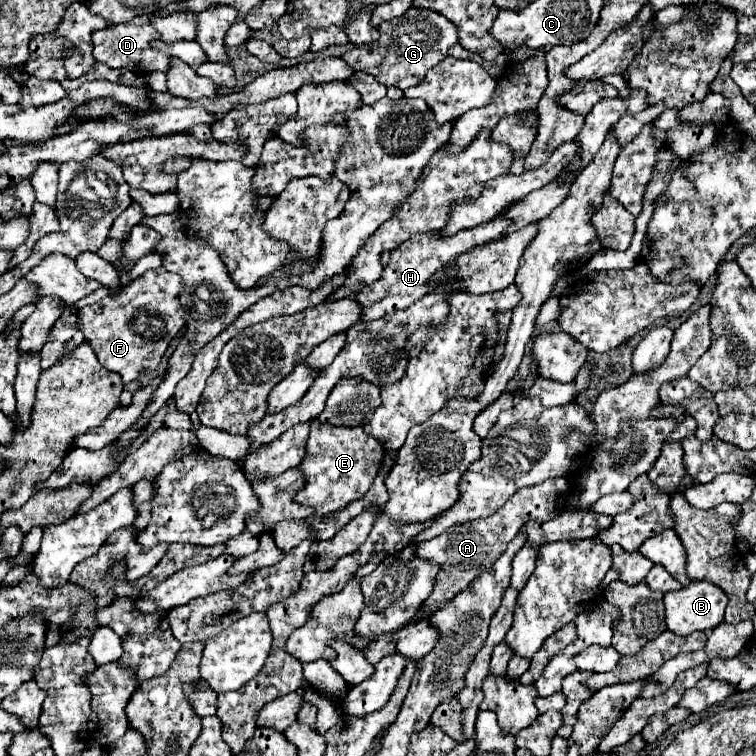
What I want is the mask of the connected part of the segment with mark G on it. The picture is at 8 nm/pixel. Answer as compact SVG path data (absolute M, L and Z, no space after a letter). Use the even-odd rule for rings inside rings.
M411 7L405 15L383 21L379 25L379 41L371 45L353 45L341 55L341 59L345 59L345 63L349 63L355 71L365 71L373 75L385 87L397 85L401 89L407 89L417 85L429 69L445 59L449 47L455 43L459 43L455 23L451 23L437 11Z

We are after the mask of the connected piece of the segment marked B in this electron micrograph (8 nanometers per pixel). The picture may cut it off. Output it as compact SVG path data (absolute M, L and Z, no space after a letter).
M695 581L689 587L665 593L663 603L665 603L667 629L675 635L691 635L693 631L709 631L723 621L723 613L727 607L727 595L715 583Z

